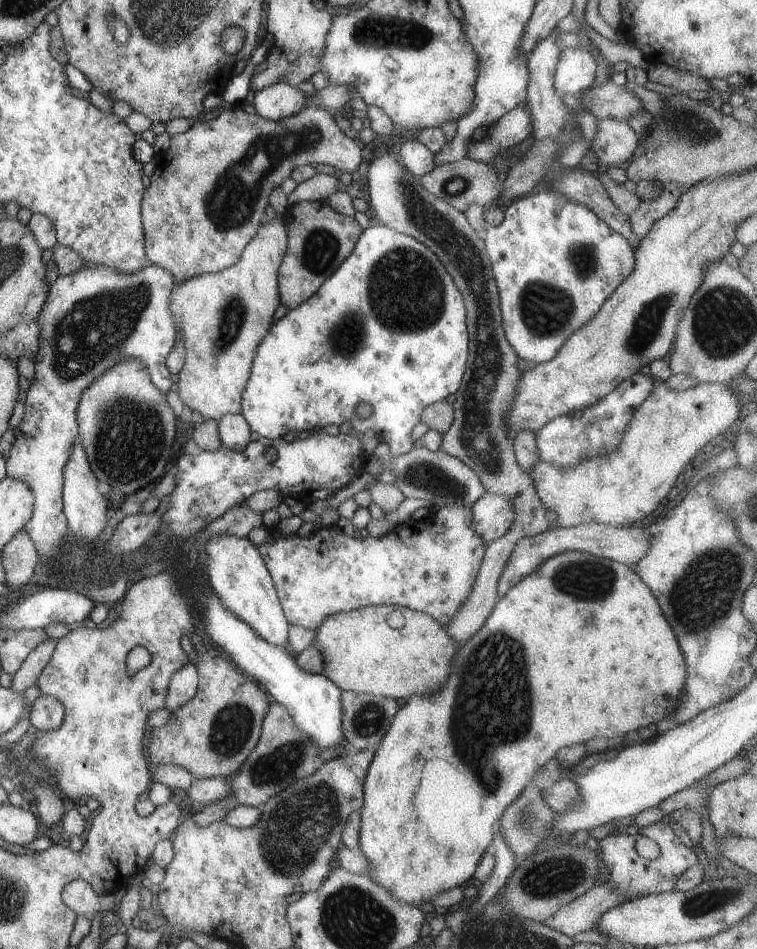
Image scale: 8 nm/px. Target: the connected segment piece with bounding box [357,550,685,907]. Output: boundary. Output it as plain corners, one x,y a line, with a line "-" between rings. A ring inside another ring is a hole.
566,550
548,559
545,559
541,564
540,570
533,569
527,576
524,576
521,580
517,581
517,584
510,586
507,592
498,599
497,604
493,607
493,610
489,613
489,616
485,619
485,622
478,628
463,644
461,644
453,657
452,664
450,665
450,673
447,677
444,687
429,696
411,695
402,708
399,708
394,714
390,725
387,727
386,733
383,738
377,744
376,751
373,758
369,763
366,770
366,775
363,781
363,800
360,808
360,829
358,832
358,850
362,852
365,857
368,867
364,870
363,875
367,875
374,883
377,883
380,887
383,887
395,900
400,900
408,905
414,907
423,904
423,902
429,902
443,890
449,890
454,886
459,886
465,881
469,880
472,876
475,866
477,866
483,853
490,850
492,844
492,838
495,833
496,822
500,819
502,812
508,807
511,801
514,801
518,797
518,794
523,790
523,787
529,782
534,780
535,772
540,770
549,759
553,758
555,752
563,746
571,746
571,744
583,744
592,738
613,738
613,736
623,736
625,732
631,730
639,730
643,726
649,726
651,722
659,722
665,716
669,717
669,714
673,714
673,708
677,706
677,701
683,690
683,684
685,684
685,662
683,662
683,656
681,656
681,650
677,646
677,640
673,636
673,630
669,628
667,620
662,615
661,607
655,600
653,593
645,586
645,583
637,576
636,572
633,572
631,567
627,565
596,557
595,555
581,552

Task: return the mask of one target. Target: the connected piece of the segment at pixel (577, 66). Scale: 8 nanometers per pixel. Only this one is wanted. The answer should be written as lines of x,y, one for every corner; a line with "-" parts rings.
566,47
561,50
554,68
553,84
556,93
579,96
589,87
596,77
594,56
578,47

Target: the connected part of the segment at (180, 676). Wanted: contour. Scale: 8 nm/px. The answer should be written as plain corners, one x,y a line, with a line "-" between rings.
189,662
171,674
164,701
164,707
169,710
169,713
175,712
177,708
181,708
185,702
193,698
197,692
197,683
196,667

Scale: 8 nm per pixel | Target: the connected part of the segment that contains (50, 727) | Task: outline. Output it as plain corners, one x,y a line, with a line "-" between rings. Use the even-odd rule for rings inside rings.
40,694
30,707
30,729
36,733
51,732
61,726
64,709
59,700
49,694

